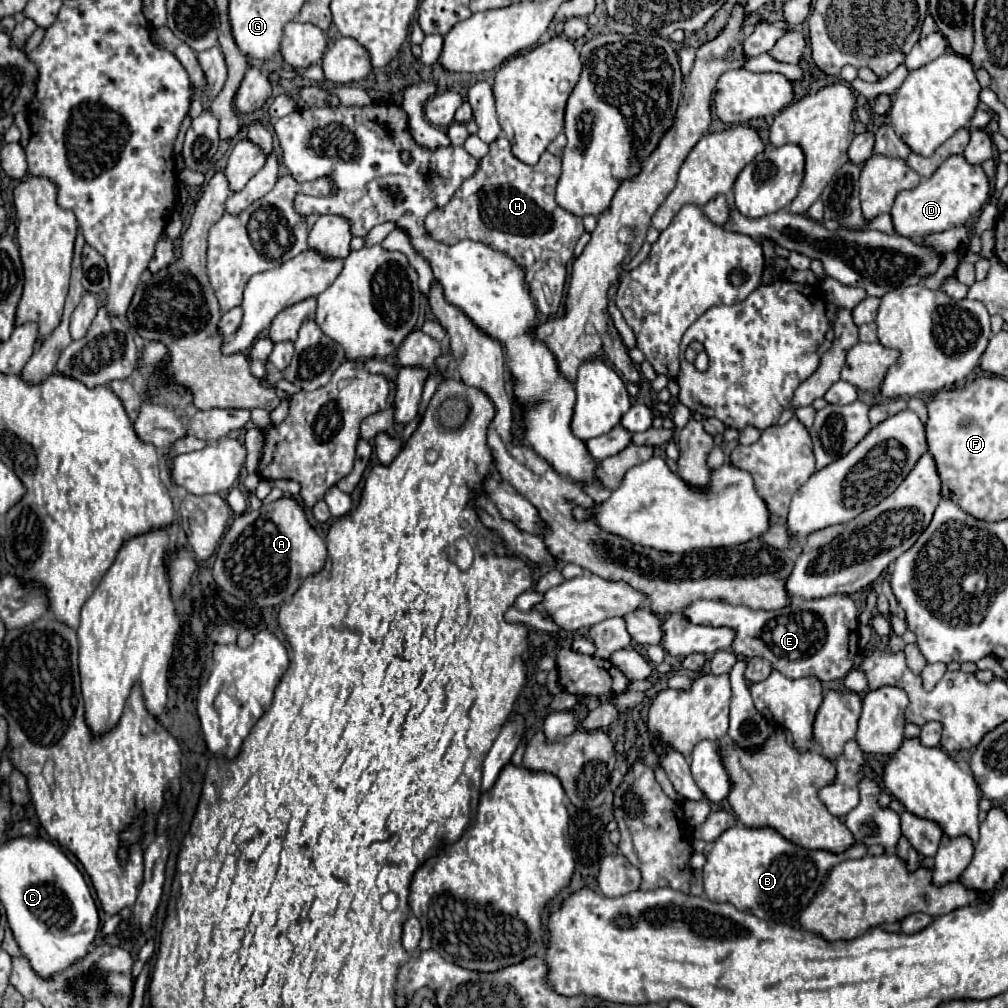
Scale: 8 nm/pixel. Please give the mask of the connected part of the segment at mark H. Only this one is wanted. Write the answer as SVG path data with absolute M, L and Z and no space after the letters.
M500 136L496 142L490 144L490 152L480 160L478 172L472 178L462 182L462 186L454 192L454 198L446 206L434 208L424 220L426 232L438 242L454 244L464 238L470 238L470 240L484 242L484 244L492 246L494 250L502 250L508 256L512 256L520 266L526 268L526 282L536 298L538 310L544 316L556 316L560 310L560 302L564 296L564 284L566 284L566 276L568 276L566 266L572 258L578 238L584 234L582 218L566 212L554 200L556 184L558 184L558 178L562 172L560 168L562 168L560 158L550 152L544 152L540 162L534 166L520 162L518 158L514 158L514 154L510 150L510 142L504 136Z

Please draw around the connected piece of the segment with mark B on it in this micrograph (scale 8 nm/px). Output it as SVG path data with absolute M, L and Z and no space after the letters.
M732 826L728 828L714 844L704 864L704 894L712 902L728 902L736 906L742 912L750 912L762 920L796 926L800 912L808 906L808 902L814 898L818 888L822 886L828 870L848 858L862 858L866 854L864 844L856 844L848 848L844 854L832 854L824 850L806 850L800 848L788 840L784 840L776 830L772 828L744 828L744 826Z

